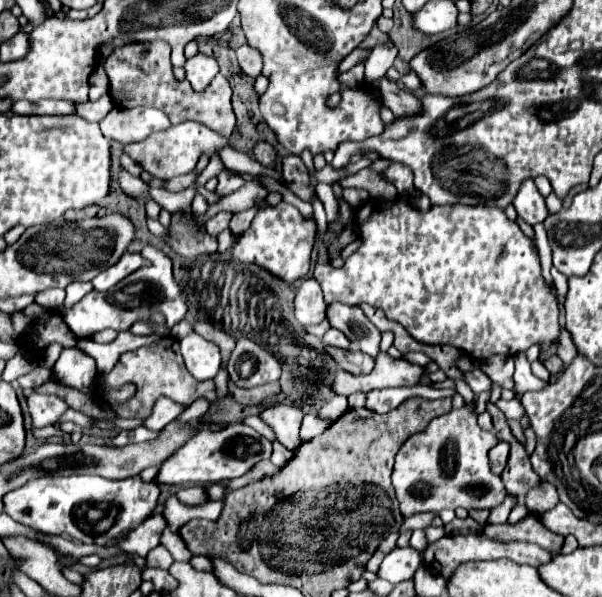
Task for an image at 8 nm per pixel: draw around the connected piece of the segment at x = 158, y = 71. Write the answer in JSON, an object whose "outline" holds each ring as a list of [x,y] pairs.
{"outline":[[[164,41],[158,43],[130,43],[115,50],[102,64],[110,79],[110,97],[120,107],[154,107],[162,109],[168,119],[176,125],[182,121],[198,121],[208,125],[212,131],[230,137],[236,127],[236,117],[232,111],[232,89],[222,73],[212,79],[212,85],[204,93],[196,93],[188,81],[176,81],[170,65],[170,45]]]}

